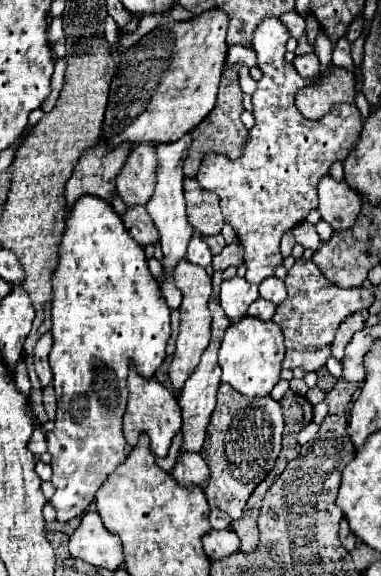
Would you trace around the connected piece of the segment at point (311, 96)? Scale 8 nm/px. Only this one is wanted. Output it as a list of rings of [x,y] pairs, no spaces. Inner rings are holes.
[[[331,64],[326,74],[322,74],[316,85],[303,87],[295,97],[295,105],[307,119],[319,119],[331,105],[353,103],[355,79],[349,71]]]

